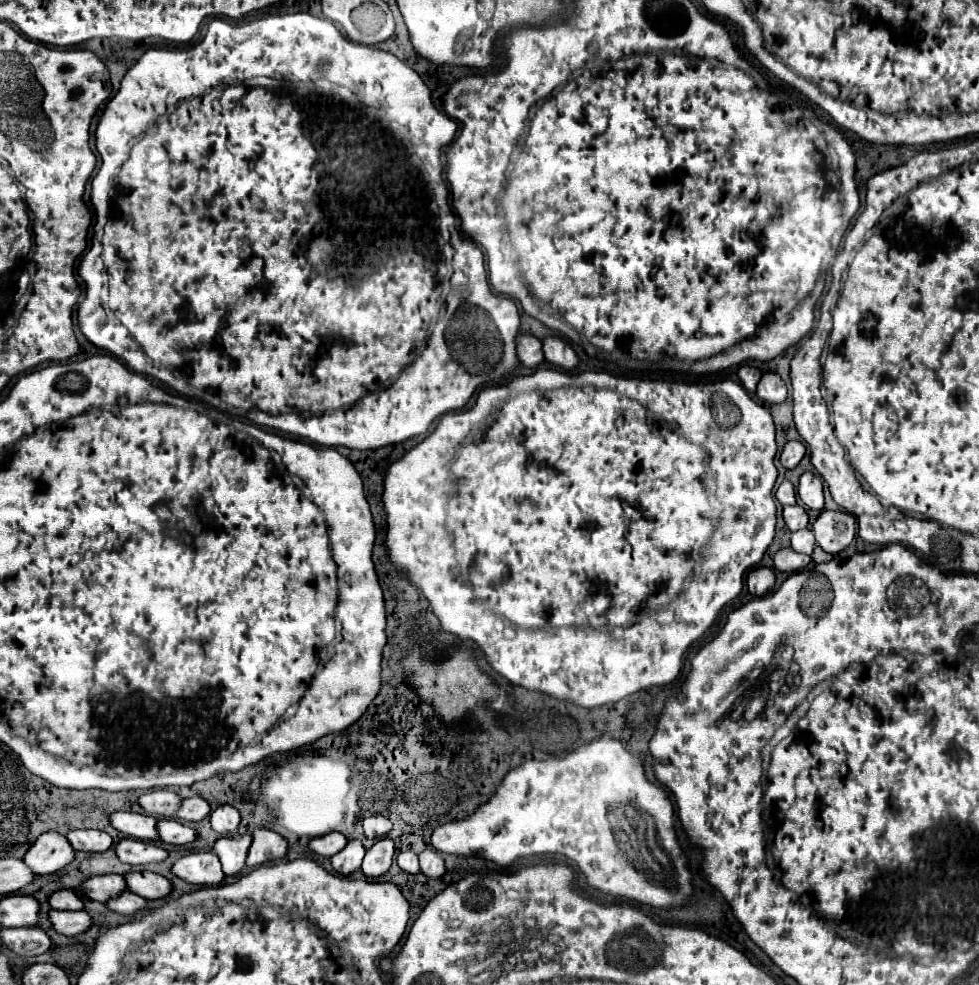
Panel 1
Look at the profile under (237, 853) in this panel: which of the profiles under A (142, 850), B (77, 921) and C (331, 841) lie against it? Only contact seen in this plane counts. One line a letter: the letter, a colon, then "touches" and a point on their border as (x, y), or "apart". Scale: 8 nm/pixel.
A: apart
B: apart
C: apart

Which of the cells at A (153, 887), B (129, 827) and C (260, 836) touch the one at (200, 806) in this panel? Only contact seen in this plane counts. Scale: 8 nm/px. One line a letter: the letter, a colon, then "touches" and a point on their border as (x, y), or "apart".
A: apart
B: apart
C: apart

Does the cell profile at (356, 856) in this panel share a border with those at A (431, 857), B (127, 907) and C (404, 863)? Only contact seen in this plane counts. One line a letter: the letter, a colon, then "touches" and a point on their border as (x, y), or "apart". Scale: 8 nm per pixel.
A: apart
B: apart
C: apart

